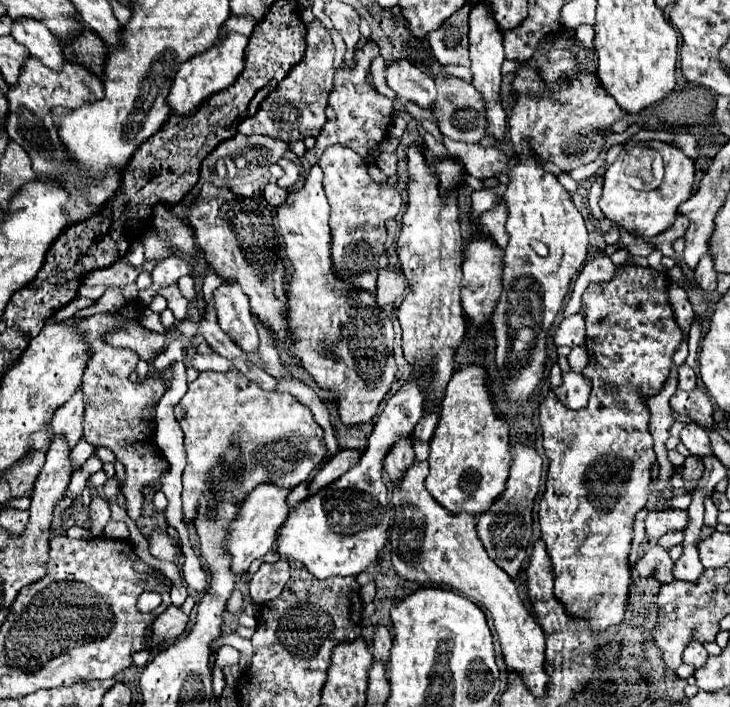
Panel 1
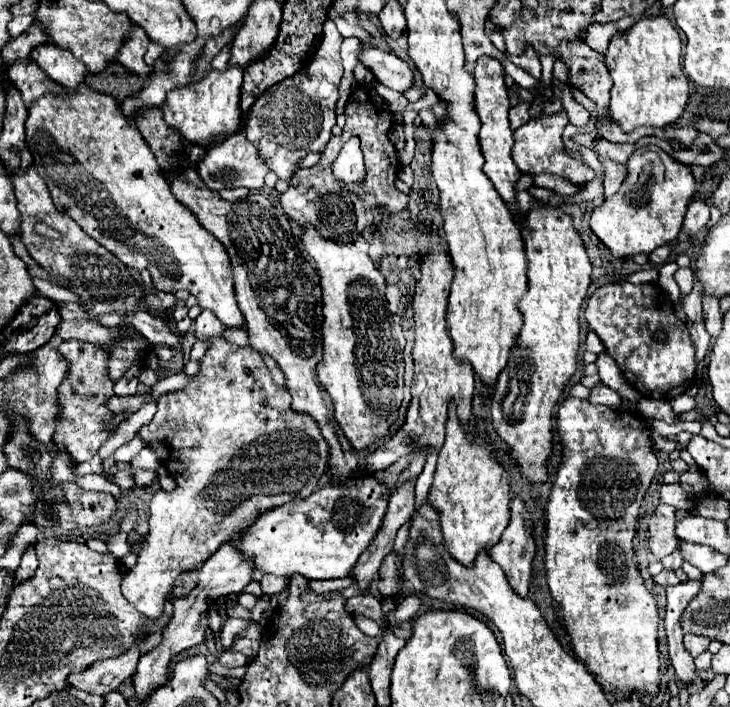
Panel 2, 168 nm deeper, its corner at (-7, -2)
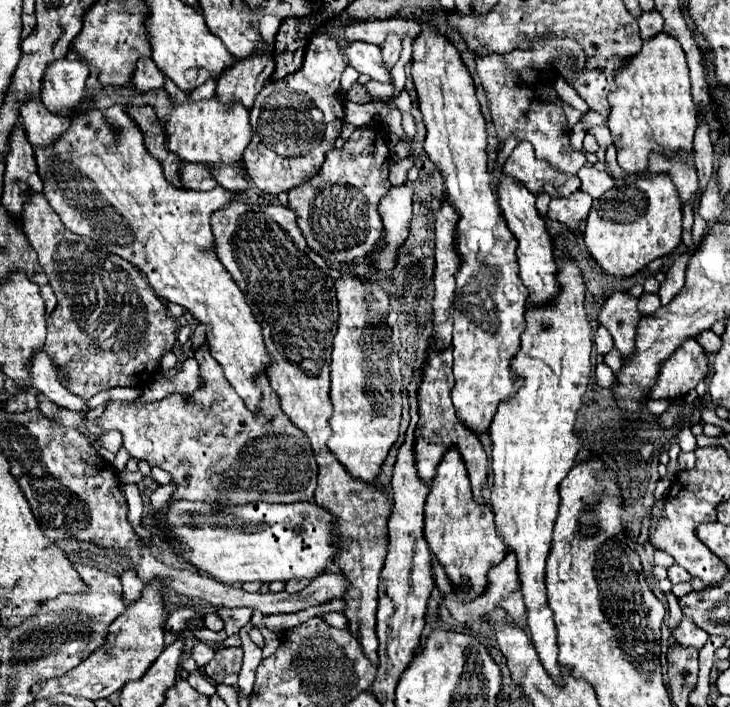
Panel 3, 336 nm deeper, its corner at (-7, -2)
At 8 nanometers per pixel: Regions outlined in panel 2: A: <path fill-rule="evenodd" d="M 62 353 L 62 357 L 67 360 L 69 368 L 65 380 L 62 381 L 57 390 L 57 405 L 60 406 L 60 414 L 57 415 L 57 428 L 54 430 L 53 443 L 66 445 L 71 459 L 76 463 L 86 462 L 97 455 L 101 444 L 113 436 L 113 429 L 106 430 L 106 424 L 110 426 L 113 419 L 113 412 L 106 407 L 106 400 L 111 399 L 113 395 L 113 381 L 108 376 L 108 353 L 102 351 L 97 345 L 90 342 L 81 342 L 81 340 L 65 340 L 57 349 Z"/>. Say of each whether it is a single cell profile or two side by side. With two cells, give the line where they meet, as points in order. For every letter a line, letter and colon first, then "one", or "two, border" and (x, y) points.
A: one

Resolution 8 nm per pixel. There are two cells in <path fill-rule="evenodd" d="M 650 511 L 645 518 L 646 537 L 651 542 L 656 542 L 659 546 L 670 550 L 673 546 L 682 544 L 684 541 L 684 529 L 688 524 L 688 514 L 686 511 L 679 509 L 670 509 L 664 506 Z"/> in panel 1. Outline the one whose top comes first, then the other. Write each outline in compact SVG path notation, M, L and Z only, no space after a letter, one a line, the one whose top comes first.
M666 505L664 509L661 510L661 507L658 507L650 511L644 520L646 537L651 539L651 542L659 541L668 531L684 531L687 527L688 514L686 511L670 509Z
M677 530L677 531L668 531L665 533L664 536L659 539L659 541L656 541L659 546L665 548L665 550L670 550L673 548L673 546L682 544L684 541L684 531Z

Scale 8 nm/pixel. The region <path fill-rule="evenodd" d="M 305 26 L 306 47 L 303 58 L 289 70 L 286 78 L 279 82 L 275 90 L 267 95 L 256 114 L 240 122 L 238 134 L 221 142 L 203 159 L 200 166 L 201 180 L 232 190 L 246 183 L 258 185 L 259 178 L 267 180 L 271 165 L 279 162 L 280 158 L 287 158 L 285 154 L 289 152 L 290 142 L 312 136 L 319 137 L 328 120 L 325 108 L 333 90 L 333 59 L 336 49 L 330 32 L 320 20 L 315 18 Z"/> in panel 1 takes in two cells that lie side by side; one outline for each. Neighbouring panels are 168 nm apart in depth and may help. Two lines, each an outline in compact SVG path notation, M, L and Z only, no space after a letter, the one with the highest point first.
M315 18L305 26L306 47L303 58L289 70L286 78L279 82L275 90L267 95L256 114L240 122L238 133L245 136L264 134L288 143L312 136L319 137L323 125L328 120L325 108L328 106L329 94L333 90L333 59L336 49L330 32L320 20Z
M234 134L227 141L221 142L219 146L212 150L207 158L203 159L200 166L201 180L209 181L215 186L238 189L246 183L258 185L259 178L267 180L269 167L279 159L285 159L286 153L289 152L289 143L277 138L267 137L264 134L254 134L245 136L245 134Z

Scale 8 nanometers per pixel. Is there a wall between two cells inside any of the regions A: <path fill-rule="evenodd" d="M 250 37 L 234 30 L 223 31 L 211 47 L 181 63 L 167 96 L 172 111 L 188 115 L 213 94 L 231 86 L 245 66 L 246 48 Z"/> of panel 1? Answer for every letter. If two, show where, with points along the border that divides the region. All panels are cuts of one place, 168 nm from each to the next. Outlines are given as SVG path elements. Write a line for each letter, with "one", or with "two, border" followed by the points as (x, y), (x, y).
A: one

